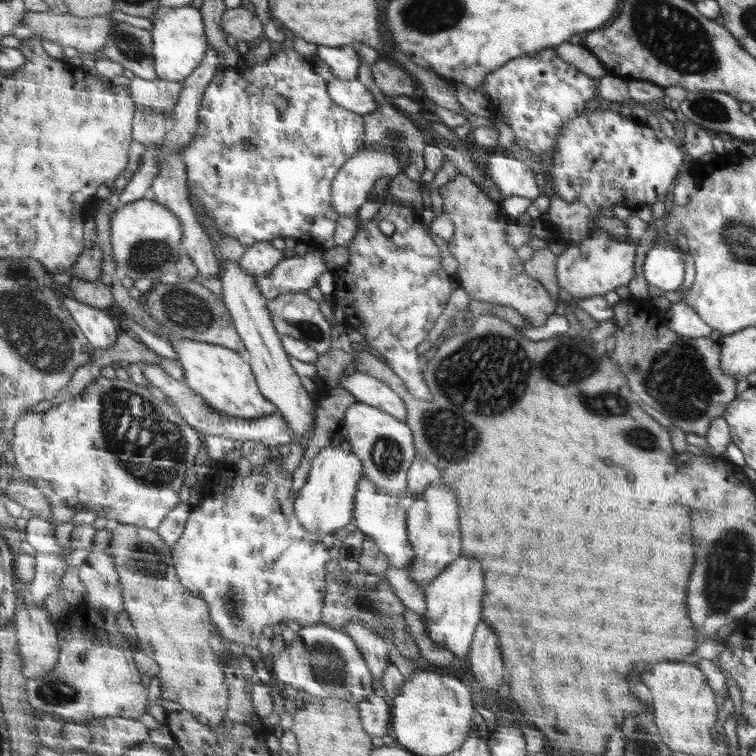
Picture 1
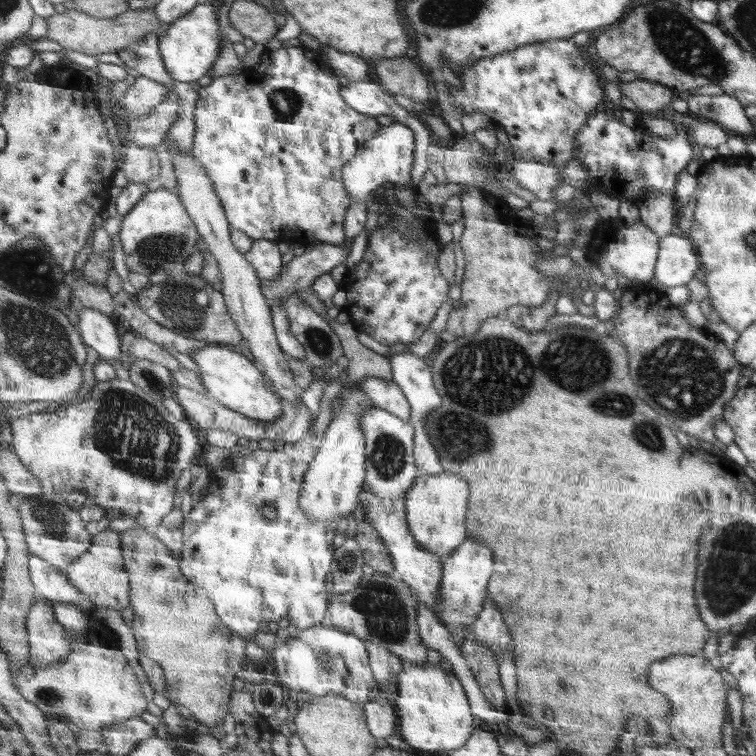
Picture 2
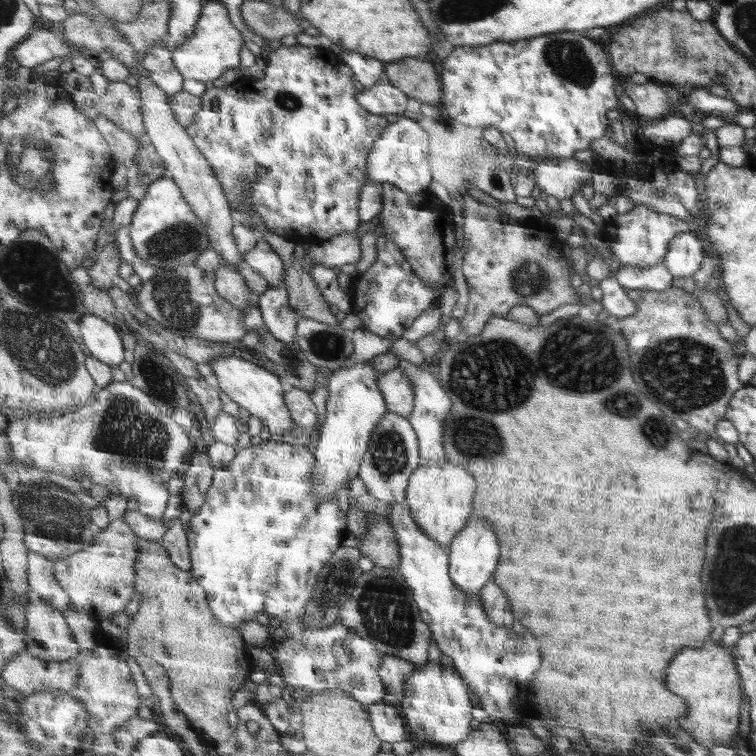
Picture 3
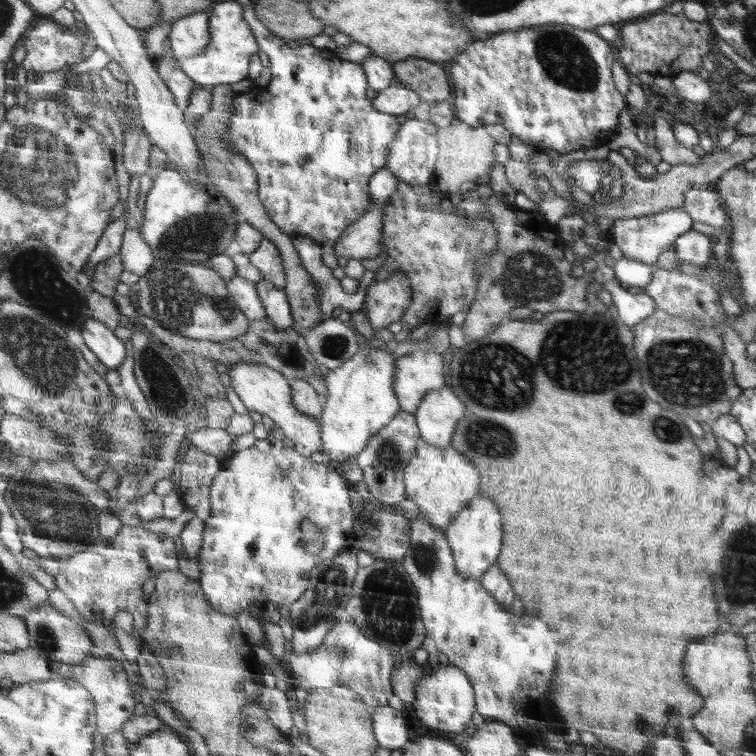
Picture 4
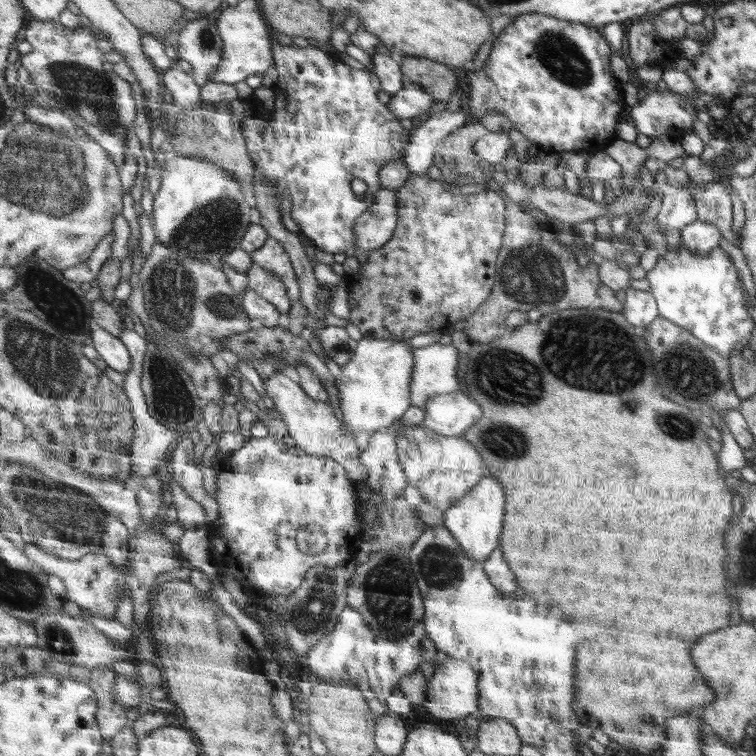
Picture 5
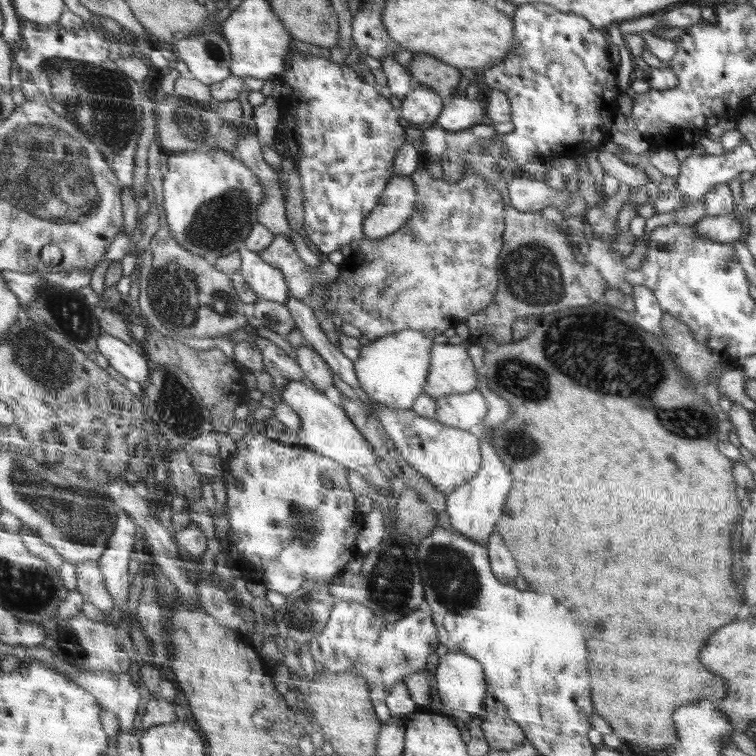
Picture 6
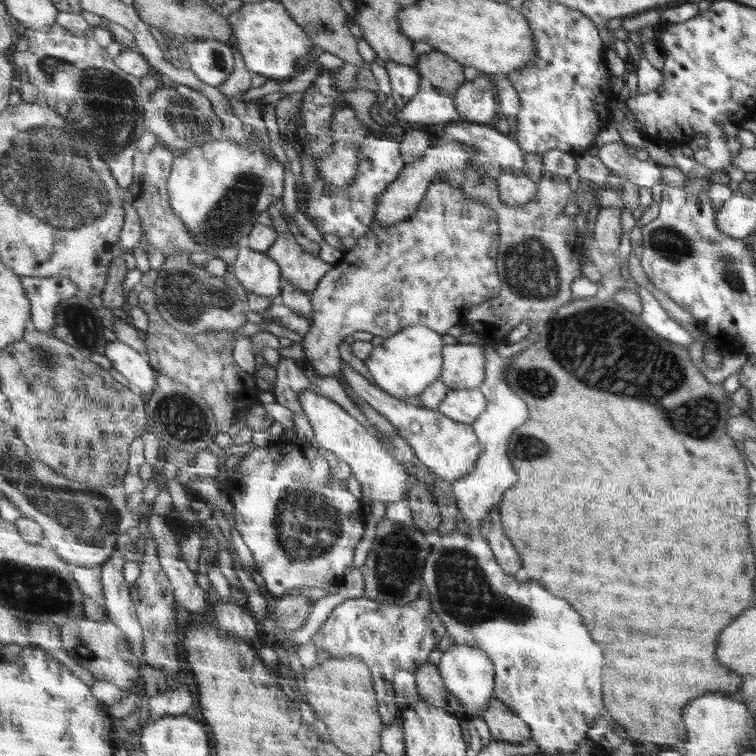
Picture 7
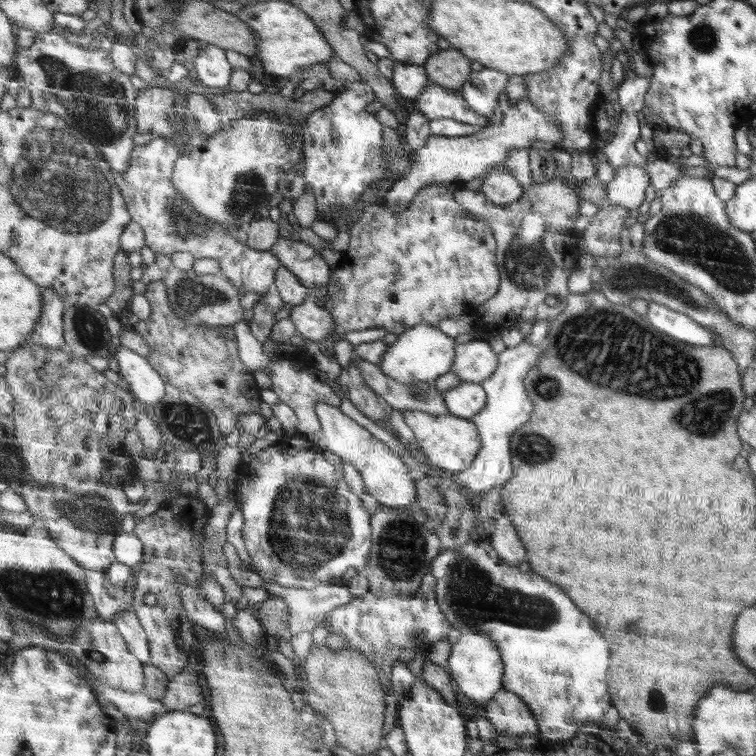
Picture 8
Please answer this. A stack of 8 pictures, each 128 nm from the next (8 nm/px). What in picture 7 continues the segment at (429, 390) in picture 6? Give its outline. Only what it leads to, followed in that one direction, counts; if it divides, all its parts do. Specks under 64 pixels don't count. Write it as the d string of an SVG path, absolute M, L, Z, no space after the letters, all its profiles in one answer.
M485 343L444 346L444 364L439 379L449 388L477 388L485 380Z

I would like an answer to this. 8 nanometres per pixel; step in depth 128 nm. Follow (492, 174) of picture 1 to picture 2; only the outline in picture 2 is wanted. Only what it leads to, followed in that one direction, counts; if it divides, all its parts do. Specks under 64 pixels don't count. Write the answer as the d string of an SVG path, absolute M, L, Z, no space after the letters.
M516 159L512 162L510 172L512 178L524 188L530 190L540 200L554 200L552 188L562 184L558 166L550 166L536 161Z

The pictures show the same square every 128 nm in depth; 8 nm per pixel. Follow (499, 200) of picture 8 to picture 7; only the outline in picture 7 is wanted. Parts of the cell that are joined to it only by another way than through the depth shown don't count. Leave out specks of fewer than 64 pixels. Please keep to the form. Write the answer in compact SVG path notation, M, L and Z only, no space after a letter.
M503 171L495 178L499 197L510 206L524 206L532 202L537 193L537 183L522 173Z

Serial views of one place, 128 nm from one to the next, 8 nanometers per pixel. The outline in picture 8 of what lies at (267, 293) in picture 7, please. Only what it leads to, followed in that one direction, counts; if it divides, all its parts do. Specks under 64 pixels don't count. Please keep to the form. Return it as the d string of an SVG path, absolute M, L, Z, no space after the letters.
M158 135L148 145L136 146L128 172L118 172L118 186L129 202L133 220L142 226L147 234L147 245L157 255L190 252L196 257L213 258L222 262L222 273L240 289L250 292L267 293L273 286L279 260L268 251L254 250L236 239L235 232L200 215L193 204L174 184L173 174L178 160L183 156L181 145L175 140Z

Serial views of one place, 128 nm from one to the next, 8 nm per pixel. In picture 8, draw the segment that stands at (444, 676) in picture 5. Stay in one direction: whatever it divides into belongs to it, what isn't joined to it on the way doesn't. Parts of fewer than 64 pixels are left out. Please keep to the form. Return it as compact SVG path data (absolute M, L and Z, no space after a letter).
M481 634L461 635L457 642L451 645L448 672L464 696L474 702L480 702L483 706L503 690L504 662L502 662L500 650L497 649L493 640Z

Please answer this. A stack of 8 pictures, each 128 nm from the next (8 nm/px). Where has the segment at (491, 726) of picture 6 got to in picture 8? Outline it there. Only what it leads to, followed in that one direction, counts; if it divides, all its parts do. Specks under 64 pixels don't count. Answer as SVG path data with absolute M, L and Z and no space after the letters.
M503 689L484 707L486 718L499 734L523 737L536 734L539 728L537 719L533 717L532 710L526 706L525 701L508 690Z

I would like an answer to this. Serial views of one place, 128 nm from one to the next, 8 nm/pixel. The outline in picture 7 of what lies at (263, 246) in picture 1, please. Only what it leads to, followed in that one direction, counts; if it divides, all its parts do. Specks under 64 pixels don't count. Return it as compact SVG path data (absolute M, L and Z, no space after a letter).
M282 228L278 233L280 236L274 241L272 248L264 252L265 255L281 267L283 280L306 293L313 291L320 284L321 278L333 269L334 264L326 263L304 251L289 228Z

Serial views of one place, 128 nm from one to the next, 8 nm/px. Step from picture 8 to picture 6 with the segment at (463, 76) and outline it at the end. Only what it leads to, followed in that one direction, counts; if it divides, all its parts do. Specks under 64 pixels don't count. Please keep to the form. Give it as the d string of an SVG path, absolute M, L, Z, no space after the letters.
M424 52L412 56L409 74L413 76L415 84L430 87L442 98L450 96L462 78L458 67L454 68L450 63Z

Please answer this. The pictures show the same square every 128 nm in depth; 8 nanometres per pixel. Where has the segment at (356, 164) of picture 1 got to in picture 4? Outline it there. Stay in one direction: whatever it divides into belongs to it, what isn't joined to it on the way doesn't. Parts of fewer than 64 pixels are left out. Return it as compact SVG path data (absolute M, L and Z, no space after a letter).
M426 116L415 117L412 120L404 119L404 124L397 134L397 140L390 145L389 160L385 162L384 167L394 174L399 182L405 182L410 186L430 183L439 152L436 131L436 127Z

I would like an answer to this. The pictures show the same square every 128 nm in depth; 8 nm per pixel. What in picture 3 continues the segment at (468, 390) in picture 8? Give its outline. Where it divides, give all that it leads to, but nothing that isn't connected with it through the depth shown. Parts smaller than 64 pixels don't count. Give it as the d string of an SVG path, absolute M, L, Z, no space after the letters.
M401 361L397 365L403 370L403 373L411 380L413 394L416 400L413 402L413 412L409 414L408 419L417 433L417 441L420 443L420 463L440 462L446 460L446 448L444 447L444 438L442 438L442 420L452 408L450 398L446 392L440 388L440 384L434 380L434 376L428 369L419 369L413 363Z

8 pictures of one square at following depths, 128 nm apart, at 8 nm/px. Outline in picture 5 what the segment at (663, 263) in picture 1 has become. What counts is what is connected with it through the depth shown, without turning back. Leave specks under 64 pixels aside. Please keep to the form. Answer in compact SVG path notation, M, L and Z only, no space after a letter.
M696 220L680 230L681 242L692 254L706 255L706 252L721 244L721 231L717 228L710 223Z

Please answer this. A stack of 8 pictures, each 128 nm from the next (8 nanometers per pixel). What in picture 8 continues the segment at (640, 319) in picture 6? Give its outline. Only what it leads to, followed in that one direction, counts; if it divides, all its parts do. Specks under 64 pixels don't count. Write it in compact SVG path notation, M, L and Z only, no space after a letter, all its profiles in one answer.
M649 301L646 318L650 318L650 322L654 322L656 330L666 332L672 338L677 338L690 345L712 345L710 331L704 329L705 326L690 318L689 315L680 314L662 303Z

